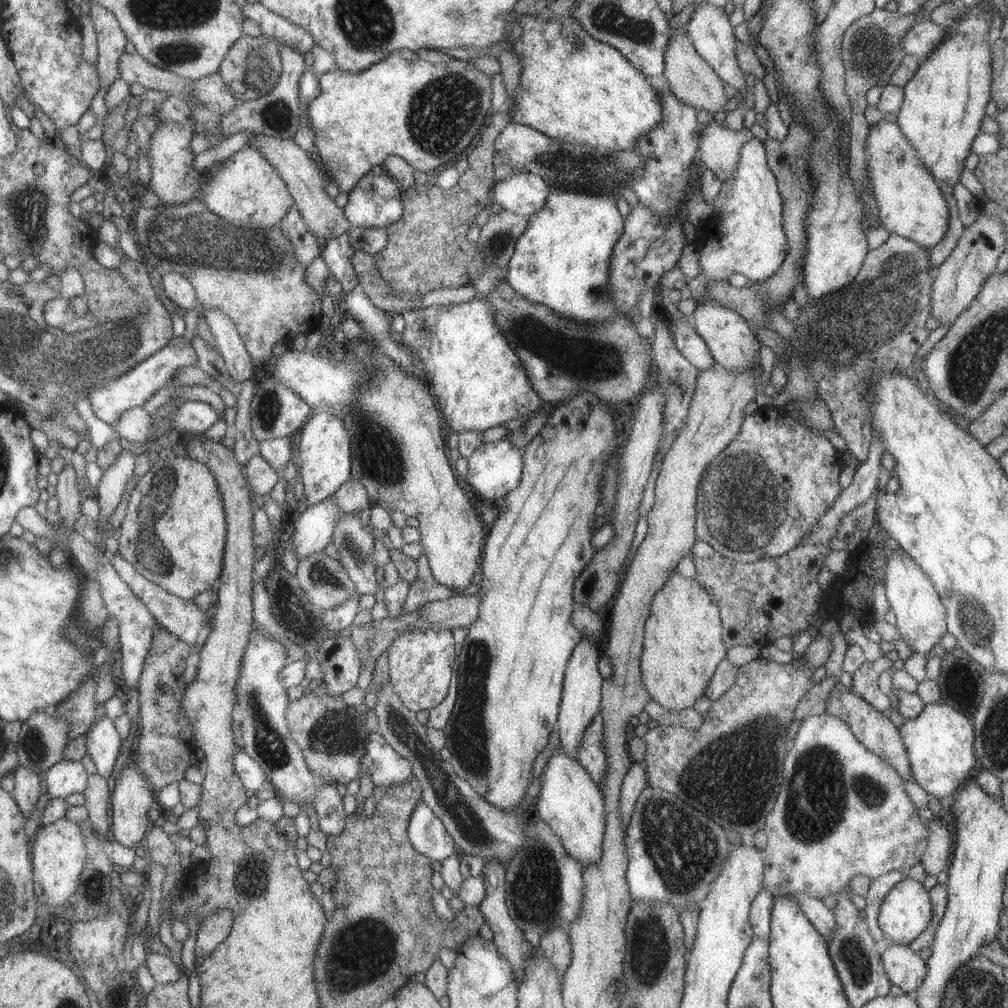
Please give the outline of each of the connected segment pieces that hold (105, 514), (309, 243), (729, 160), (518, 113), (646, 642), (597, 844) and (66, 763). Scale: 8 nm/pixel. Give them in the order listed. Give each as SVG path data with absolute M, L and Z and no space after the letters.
M122 450L115 463L105 472L96 488L100 519L109 521L120 502L124 489L131 484L136 456Z
M293 206L278 222L281 235L289 240L293 248L293 255L297 262L307 267L321 253L322 245L305 227L299 212Z
M723 115L712 117L699 136L699 160L702 166L711 170L723 182L736 168L741 146L753 136L749 129L742 128L739 132L734 132L719 126L717 121L722 121Z
M520 14L515 15L519 18L519 22L522 28L521 36L515 44L512 46L513 52L519 57L522 64L522 72L520 80L513 98L514 103L513 112L510 114L510 119L514 123L519 125L528 125L530 128L541 132L544 136L551 138L552 140L562 141L563 143L578 143L579 145L586 145L587 147L597 148L599 150L607 150L613 152L613 154L621 153L622 151L631 151L638 139L645 137L648 131L654 130L657 124L662 120L662 107L660 104L660 96L658 92L651 87L651 84L645 80L644 75L638 72L627 60L623 57L621 52L618 52L615 48L608 46L607 44L598 42L590 36L589 33L583 29L579 22L571 17L555 17L550 20L543 20L541 14L535 18L531 16L523 16Z
M675 571L653 596L642 642L640 670L643 687L650 700L667 713L692 709L695 702L704 697L705 688L714 676L715 668L726 659L727 649L722 644L722 623L717 606L695 580L680 578Z
M560 748L553 751L543 772L538 798L534 800L532 812L559 838L564 852L579 865L595 865L602 856L604 836L604 805L602 793L578 764L568 758Z
M62 759L45 772L46 794L59 799L72 793L81 794L86 788L87 776L80 761Z

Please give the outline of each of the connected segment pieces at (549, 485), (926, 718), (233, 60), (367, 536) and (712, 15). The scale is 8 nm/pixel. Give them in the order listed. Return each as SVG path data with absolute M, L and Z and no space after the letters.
M579 394L573 399L563 401L554 412L551 412L545 428L541 430L523 448L523 469L517 488L511 490L496 505L498 509L497 518L487 534L481 560L481 582L479 583L480 606L477 619L471 624L469 632L465 634L463 647L459 656L456 657L458 690L451 717L443 728L446 742L444 748L451 753L451 764L453 771L465 780L475 793L478 793L488 804L497 809L513 811L519 807L525 799L529 784L531 783L531 772L533 760L547 746L549 734L558 725L557 718L560 708L564 671L575 646L582 640L582 635L571 625L571 612L574 601L572 600L572 585L581 574L584 567L593 559L598 552L591 546L591 525L597 517L599 510L599 484L602 482L607 460L611 457L616 447L615 434L613 434L613 420L605 406L591 394Z
M942 701L927 704L916 718L905 719L898 732L911 775L929 797L935 797L942 804L948 803L965 778L975 778L978 766L973 750L974 727L972 720L955 708Z
M242 35L228 48L227 55L220 63L218 74L232 98L241 103L247 100L256 100L270 92L277 84L282 65L276 42L271 37L260 35L251 37Z
M344 513L344 516L338 519L332 542L339 551L338 562L347 572L348 578L351 580L359 596L375 595L378 592L378 583L375 579L375 567L373 566L371 557L371 551L375 540L372 537L371 531L360 524L358 513Z
M701 2L690 12L689 23L686 26L686 33L690 39L693 49L701 56L705 63L715 72L715 75L724 83L733 87L735 91L751 92L752 81L744 74L738 66L734 52L736 39L732 27L729 25L728 16L722 8L714 8Z

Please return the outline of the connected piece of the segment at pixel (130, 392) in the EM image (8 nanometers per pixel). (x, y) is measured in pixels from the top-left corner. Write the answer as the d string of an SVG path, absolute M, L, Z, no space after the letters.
M173 336L164 348L139 362L125 375L113 380L111 383L94 387L87 393L93 414L105 424L115 425L119 414L134 407L142 407L155 392L166 387L180 369L196 366L197 362L197 356L190 346L190 342L184 340L182 336Z

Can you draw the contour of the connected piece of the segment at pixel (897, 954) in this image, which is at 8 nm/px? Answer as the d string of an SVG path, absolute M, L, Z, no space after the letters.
M887 944L885 950L881 950L880 960L889 983L899 987L903 993L913 995L926 978L927 966L925 962L907 945Z

